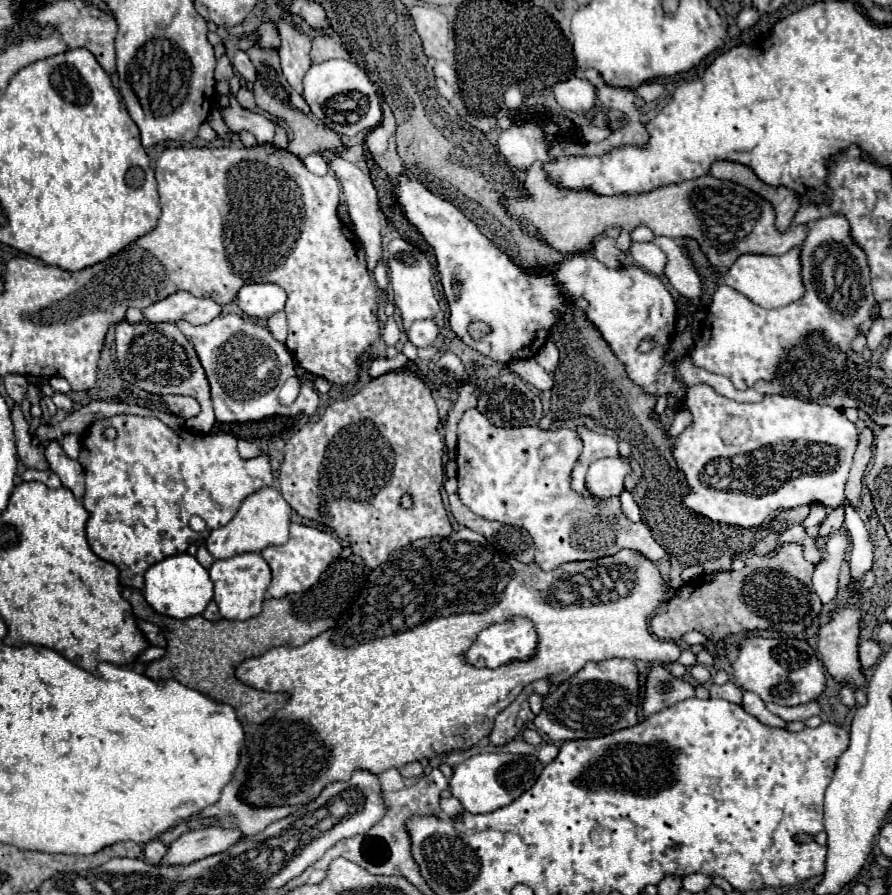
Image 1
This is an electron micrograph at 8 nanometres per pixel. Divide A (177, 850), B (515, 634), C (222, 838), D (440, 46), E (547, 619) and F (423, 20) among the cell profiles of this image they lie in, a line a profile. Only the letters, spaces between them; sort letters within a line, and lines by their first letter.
A C
B
D F
E

